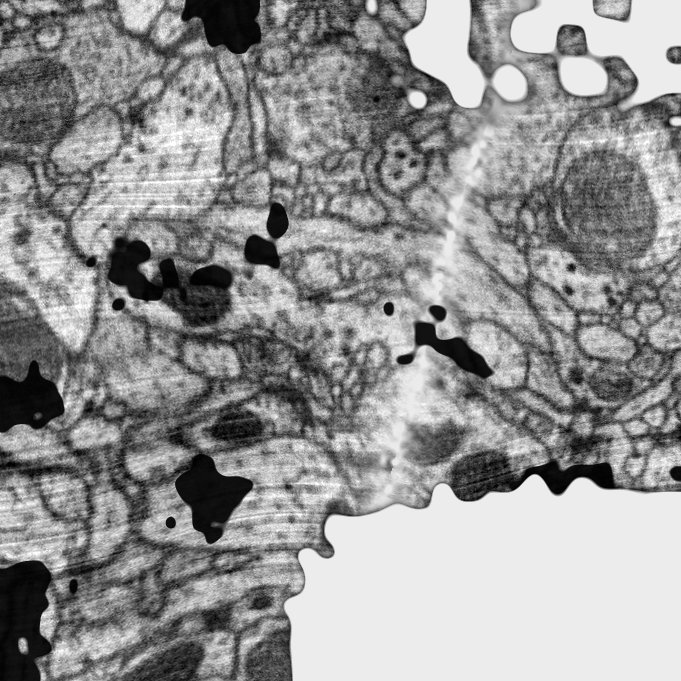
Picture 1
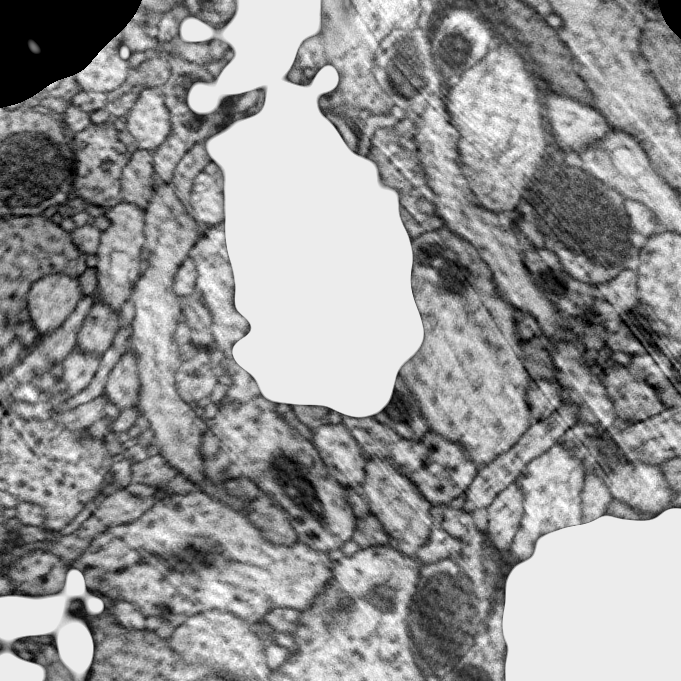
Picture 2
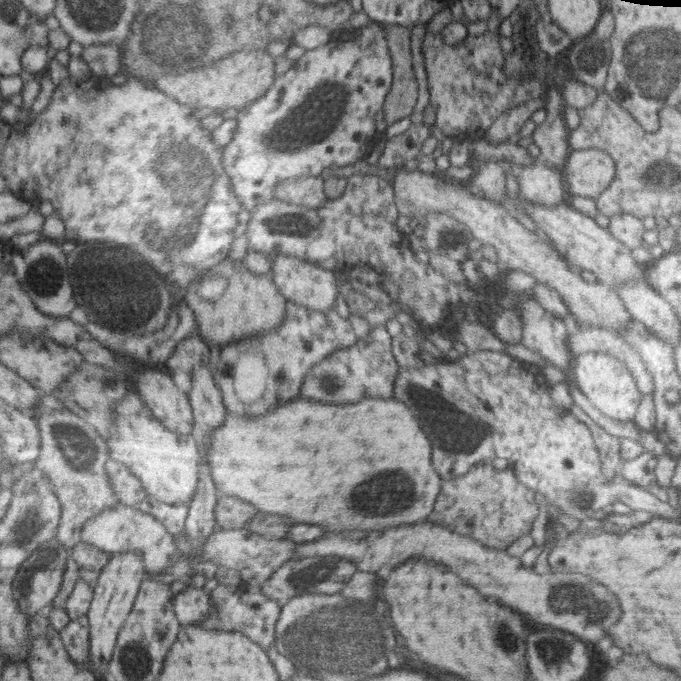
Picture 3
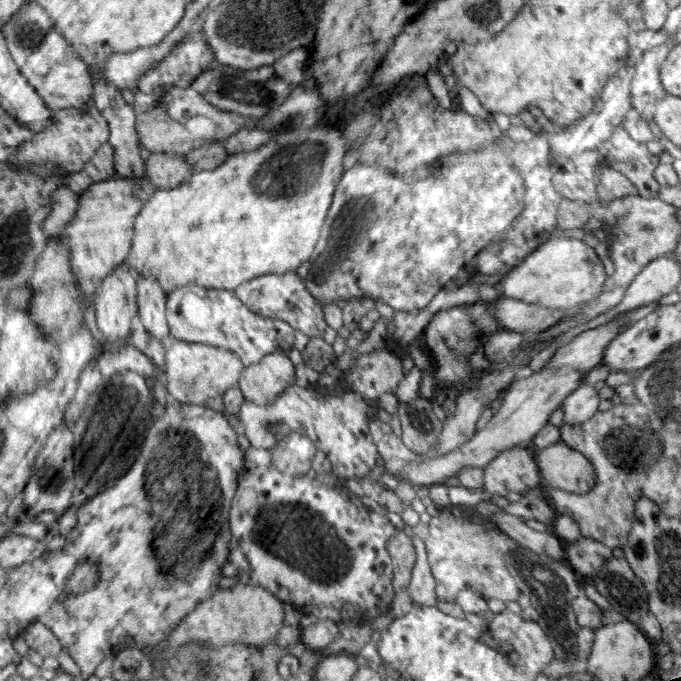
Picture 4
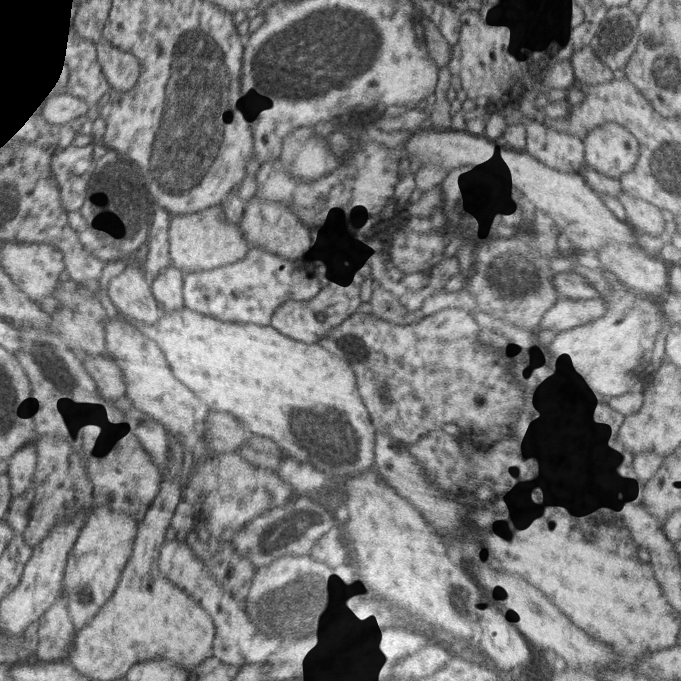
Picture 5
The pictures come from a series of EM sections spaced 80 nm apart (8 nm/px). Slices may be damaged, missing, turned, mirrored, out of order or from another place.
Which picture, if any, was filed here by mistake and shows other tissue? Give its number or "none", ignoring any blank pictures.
none

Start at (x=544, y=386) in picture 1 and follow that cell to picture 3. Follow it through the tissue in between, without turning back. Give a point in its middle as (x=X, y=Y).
(x=587, y=339)

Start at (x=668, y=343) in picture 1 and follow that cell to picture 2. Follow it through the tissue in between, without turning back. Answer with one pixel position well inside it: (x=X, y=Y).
(x=102, y=69)

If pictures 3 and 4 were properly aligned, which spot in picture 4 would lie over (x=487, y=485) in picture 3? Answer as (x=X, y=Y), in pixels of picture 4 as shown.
(x=402, y=148)

